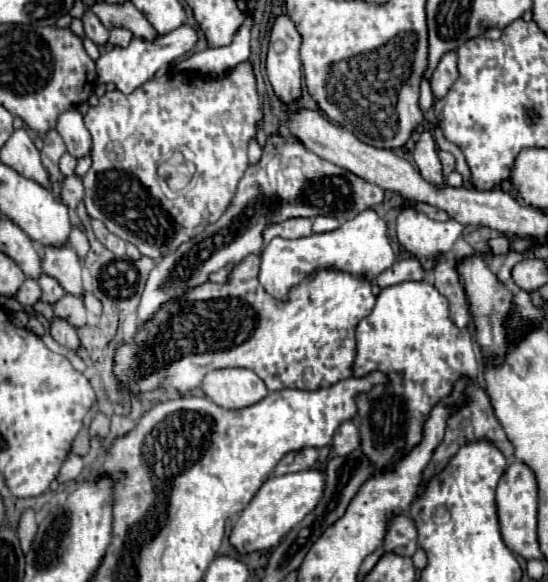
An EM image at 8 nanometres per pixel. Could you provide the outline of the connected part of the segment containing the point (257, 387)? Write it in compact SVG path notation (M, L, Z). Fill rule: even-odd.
M217 369L205 375L201 389L225 409L243 409L259 403L269 391L251 369Z

